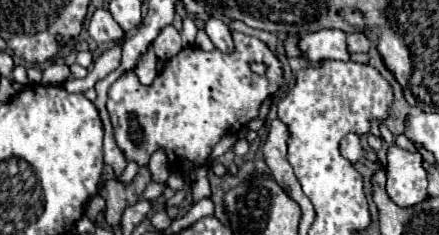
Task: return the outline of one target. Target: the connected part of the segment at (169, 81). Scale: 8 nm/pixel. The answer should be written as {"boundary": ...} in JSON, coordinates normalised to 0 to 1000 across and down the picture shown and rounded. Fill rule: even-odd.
{"boundary":[[[533,132],[533,217],[528,226],[506,226],[497,209],[460,217],[456,200],[419,200],[401,243],[378,260],[378,285],[355,319],[346,362],[323,362],[305,302],[282,311],[282,328],[269,328],[251,362],[241,455],[251,481],[255,540],[260,540],[264,609],[278,634],[287,685],[310,685],[319,711],[328,711],[328,702],[337,702],[337,668],[355,634],[369,634],[383,668],[387,719],[401,736],[424,736],[433,719],[465,702],[478,668],[478,643],[510,574],[538,566],[556,532],[565,532],[574,506],[583,506],[597,430],[610,404],[624,404],[642,370],[642,353],[647,353],[647,302],[642,302],[642,268],[629,243],[629,226],[601,174]],[[569,260],[597,260],[610,285],[610,302],[601,319],[574,311],[565,285]],[[292,472],[305,472],[314,523],[328,540],[323,617],[305,617],[292,583]]]}

